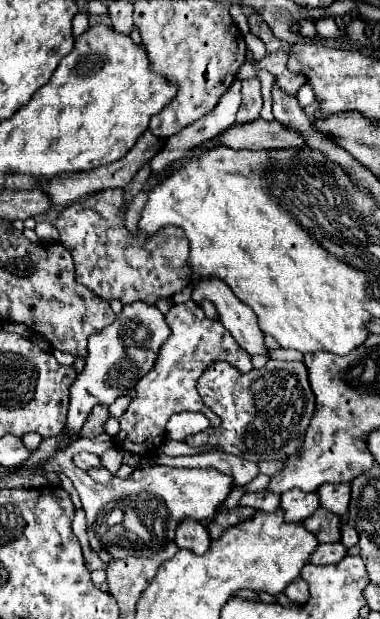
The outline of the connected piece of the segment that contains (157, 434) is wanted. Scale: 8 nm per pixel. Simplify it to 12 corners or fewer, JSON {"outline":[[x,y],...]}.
{"outline":[[198,303],[172,305],[172,335],[136,383],[118,449],[146,457],[174,413],[202,413],[208,363],[248,373],[244,351]]}

